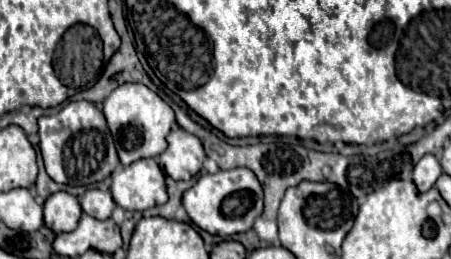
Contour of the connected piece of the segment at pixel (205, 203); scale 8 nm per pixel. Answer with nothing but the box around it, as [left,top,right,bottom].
[182,169,264,235]

